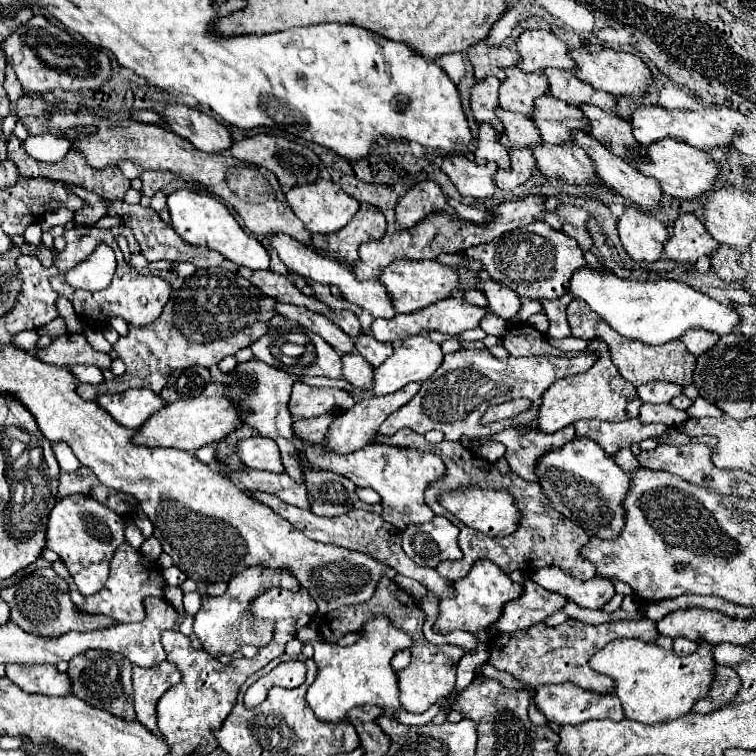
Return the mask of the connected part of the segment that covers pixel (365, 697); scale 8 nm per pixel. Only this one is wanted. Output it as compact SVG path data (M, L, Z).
M372 616L364 622L364 628L358 630L360 638L344 648L314 642L314 662L318 666L318 674L314 684L308 688L308 704L314 714L328 722L346 720L346 712L354 706L376 704L388 714L394 716L400 710L398 702L398 678L392 670L392 656L400 650L410 650L414 640L394 626L388 616Z

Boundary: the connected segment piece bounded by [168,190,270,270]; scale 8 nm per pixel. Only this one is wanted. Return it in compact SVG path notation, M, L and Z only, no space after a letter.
M176 190L174 194L168 196L168 212L170 212L174 232L184 242L216 250L222 256L226 256L228 260L232 260L240 266L252 268L252 270L268 270L270 256L268 256L266 248L254 236L246 234L240 228L240 224L236 222L236 218L228 212L228 208L222 202L218 202L216 198L198 194L192 190Z

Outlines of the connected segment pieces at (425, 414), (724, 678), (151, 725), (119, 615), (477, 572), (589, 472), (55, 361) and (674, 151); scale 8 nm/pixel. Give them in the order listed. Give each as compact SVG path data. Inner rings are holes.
M486 348L482 350L460 350L456 354L446 354L442 366L422 384L420 392L400 410L390 414L384 420L378 434L392 436L400 428L410 428L418 434L426 434L428 430L440 430L446 440L460 440L462 436L468 440L482 440L490 438L506 428L524 430L536 428L536 418L542 402L544 390L552 386L558 378L566 378L572 374L580 374L590 370L596 364L594 354L578 354L576 358L564 356L526 356L526 358L494 358ZM514 398L528 398L532 400L532 408L512 420L500 420L490 426L480 426L482 414L496 404L514 400Z
M716 666L716 678L714 678L714 684L710 690L710 698L698 700L690 712L710 714L716 708L722 708L724 704L728 704L736 696L738 690L740 690L740 678L734 672L734 668Z
M160 662L154 668L134 666L134 710L136 720L152 734L162 736L156 726L156 702L158 698L180 682L180 672L170 662Z
M126 542L120 544L120 548L116 550L112 562L110 562L110 576L108 576L106 586L100 592L92 594L92 596L82 596L76 590L76 586L72 582L72 576L68 574L66 566L60 560L56 560L52 564L52 568L54 568L54 572L60 578L64 578L68 582L70 598L76 604L78 610L82 610L86 614L104 614L104 616L114 618L116 622L140 622L144 618L144 614L146 614L144 612L144 598L146 596L162 596L164 594L164 582L160 578L160 566L156 562L148 560L142 552L138 552L132 546L128 546Z
M480 560L476 566L470 570L470 574L458 582L454 582L454 588L458 592L456 598L444 598L440 600L440 616L434 624L434 632L440 634L450 634L454 630L464 630L464 632L482 632L488 630L502 614L504 606L516 598L522 596L524 588L516 582L512 582L496 564L490 560Z
M576 438L564 448L544 454L538 460L536 474L552 508L588 530L588 536L612 540L624 530L624 494L628 492L630 476L596 442Z
M84 334L58 336L46 348L36 350L36 358L60 368L70 368L74 364L90 364L100 370L110 370L112 364L112 358L108 354L96 352L88 344Z
M664 138L664 140L648 146L646 154L650 158L650 162L636 162L636 168L644 176L656 178L662 186L662 192L672 198L680 198L680 200L700 198L702 194L708 194L712 190L716 176L720 174L720 166L712 160L712 156L708 152L694 150L692 146L688 146L684 142L676 142L672 138Z

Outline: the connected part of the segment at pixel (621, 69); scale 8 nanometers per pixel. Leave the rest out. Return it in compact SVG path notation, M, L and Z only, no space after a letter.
M580 46L578 50L570 52L574 62L578 64L576 76L584 82L588 82L592 88L604 90L612 96L632 96L632 98L642 98L648 94L648 88L652 84L652 72L650 68L642 62L640 56L628 54L628 52L614 52L610 48L602 46Z

